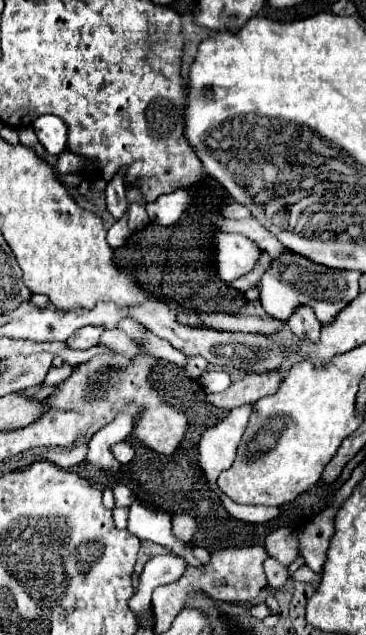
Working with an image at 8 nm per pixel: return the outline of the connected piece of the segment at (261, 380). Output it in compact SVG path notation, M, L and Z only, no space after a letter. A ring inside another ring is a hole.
M269 372L269 374L247 374L241 380L233 382L231 388L223 394L207 394L207 402L231 410L241 404L255 404L263 396L271 396L279 390L279 384L283 382L281 372Z

